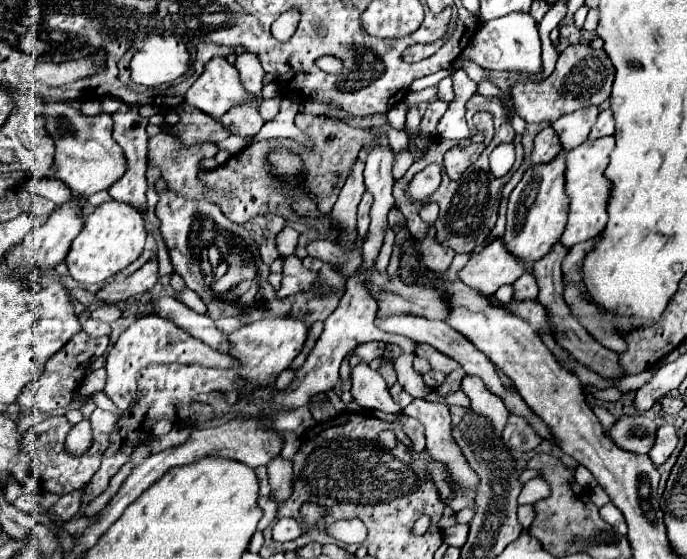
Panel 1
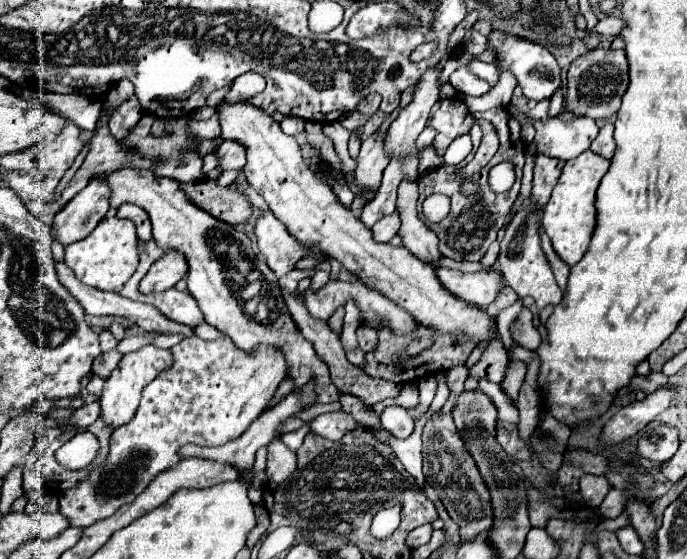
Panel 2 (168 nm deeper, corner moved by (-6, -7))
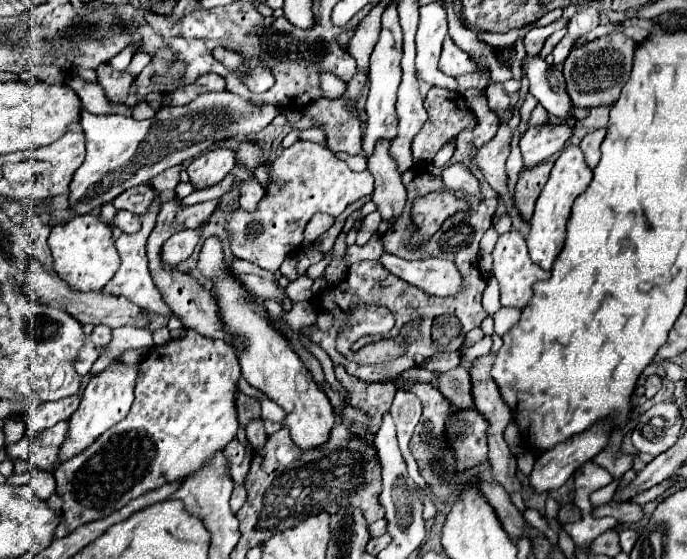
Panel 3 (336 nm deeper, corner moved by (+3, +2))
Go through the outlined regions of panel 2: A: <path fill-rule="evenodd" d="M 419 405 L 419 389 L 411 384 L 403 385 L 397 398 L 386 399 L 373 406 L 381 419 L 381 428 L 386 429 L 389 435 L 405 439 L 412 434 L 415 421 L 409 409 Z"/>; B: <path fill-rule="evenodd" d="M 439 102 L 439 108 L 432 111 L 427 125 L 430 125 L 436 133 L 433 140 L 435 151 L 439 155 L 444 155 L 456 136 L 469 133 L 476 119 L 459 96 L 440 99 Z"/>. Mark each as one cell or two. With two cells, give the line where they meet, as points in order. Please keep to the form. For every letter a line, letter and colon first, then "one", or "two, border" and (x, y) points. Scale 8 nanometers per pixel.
A: two, border (408, 409), (401, 404), (391, 404), (386, 406), (379, 414)
B: one

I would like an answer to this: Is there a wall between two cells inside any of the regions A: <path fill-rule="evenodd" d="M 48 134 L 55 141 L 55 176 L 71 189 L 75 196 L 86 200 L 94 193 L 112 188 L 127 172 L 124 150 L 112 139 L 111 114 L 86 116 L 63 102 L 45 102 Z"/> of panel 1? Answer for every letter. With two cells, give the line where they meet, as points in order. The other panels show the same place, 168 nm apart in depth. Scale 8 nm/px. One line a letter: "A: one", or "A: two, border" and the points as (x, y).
A: one

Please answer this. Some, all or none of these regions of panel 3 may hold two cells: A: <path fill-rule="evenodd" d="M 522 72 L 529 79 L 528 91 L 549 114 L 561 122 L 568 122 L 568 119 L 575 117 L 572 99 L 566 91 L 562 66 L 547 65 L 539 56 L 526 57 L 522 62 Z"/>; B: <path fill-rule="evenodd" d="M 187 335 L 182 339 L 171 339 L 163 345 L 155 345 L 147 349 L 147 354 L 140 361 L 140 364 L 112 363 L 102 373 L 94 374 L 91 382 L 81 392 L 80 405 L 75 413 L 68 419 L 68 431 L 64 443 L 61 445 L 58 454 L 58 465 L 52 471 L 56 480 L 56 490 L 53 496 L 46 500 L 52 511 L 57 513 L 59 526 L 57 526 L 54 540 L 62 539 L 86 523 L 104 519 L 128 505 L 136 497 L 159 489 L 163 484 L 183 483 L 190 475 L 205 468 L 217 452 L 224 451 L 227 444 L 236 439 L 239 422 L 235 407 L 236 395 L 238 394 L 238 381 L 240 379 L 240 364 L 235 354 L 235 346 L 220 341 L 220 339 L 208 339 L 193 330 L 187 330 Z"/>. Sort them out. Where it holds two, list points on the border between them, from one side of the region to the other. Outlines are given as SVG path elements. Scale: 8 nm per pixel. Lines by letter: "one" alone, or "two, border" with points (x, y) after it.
A: one
B: two, border (138, 364), (133, 400), (128, 413), (80, 452), (58, 465)

